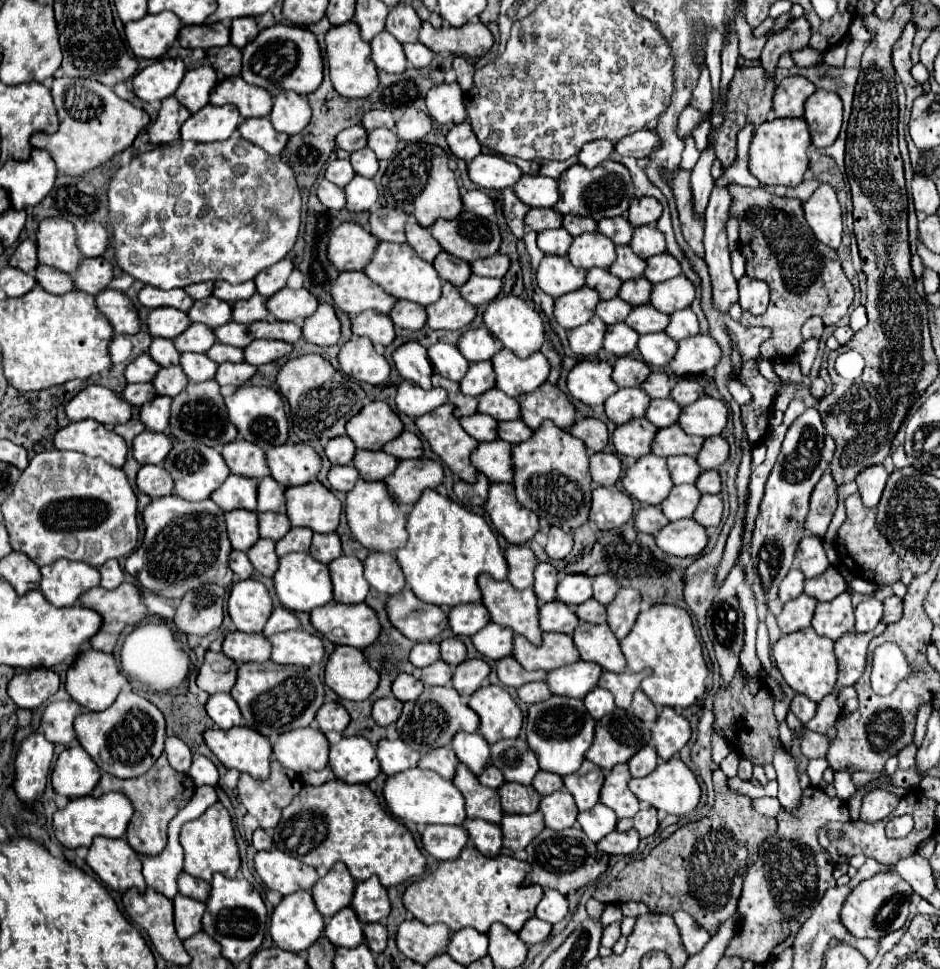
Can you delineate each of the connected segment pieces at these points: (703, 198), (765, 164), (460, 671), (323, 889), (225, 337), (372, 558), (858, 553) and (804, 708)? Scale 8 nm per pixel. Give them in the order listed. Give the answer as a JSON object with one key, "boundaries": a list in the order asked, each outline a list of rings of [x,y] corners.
{"boundaries":[[[[707,146],[705,152],[701,152],[699,162],[693,168],[691,174],[691,192],[693,192],[693,210],[697,218],[703,218],[707,202],[709,202],[709,190],[713,188],[713,178],[711,178],[711,162],[715,160],[713,146]]],[[[777,118],[773,122],[763,122],[755,128],[753,140],[749,146],[749,172],[763,184],[783,184],[797,186],[807,172],[809,158],[807,148],[811,146],[811,136],[807,130],[807,122],[803,118]]],[[[465,660],[455,668],[451,684],[461,696],[471,696],[487,676],[489,676],[489,664],[487,662]]],[[[337,862],[325,876],[321,876],[315,886],[311,888],[313,902],[317,910],[331,918],[335,912],[351,904],[355,890],[355,880],[351,878],[347,866],[343,862]]],[[[227,322],[225,326],[219,326],[213,332],[221,344],[229,344],[235,348],[245,348],[251,342],[247,326],[239,326],[237,322]]],[[[371,552],[363,562],[363,566],[365,566],[365,578],[371,584],[371,588],[383,594],[397,594],[397,590],[405,588],[405,578],[395,560],[395,554]]],[[[853,494],[853,496],[845,498],[845,510],[847,510],[847,518],[841,524],[841,528],[837,530],[837,542],[835,542],[841,564],[853,576],[869,578],[877,586],[897,582],[899,580],[899,574],[897,574],[899,558],[893,554],[889,542],[885,542],[885,538],[881,538],[881,532],[875,528],[877,510],[865,510],[865,506],[861,506],[861,496],[859,494]]],[[[795,694],[791,702],[791,712],[797,716],[801,724],[807,724],[815,716],[815,710],[817,710],[815,702],[809,702],[809,698],[805,698],[803,694]]]]}

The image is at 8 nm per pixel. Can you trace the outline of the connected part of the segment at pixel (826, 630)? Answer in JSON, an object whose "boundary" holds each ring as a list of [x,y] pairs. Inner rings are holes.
{"boundary":[[[841,594],[833,602],[819,602],[815,608],[813,616],[813,630],[819,636],[825,636],[829,640],[837,640],[843,634],[851,632],[855,624],[853,618],[853,604],[851,604],[851,594]]]}

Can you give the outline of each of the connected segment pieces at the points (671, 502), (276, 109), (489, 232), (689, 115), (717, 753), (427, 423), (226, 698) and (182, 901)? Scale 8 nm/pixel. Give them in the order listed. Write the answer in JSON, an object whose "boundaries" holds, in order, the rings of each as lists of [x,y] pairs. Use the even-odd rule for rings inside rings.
{"boundaries":[[[[695,484],[673,486],[669,496],[661,502],[661,510],[671,522],[681,520],[681,518],[691,518],[693,510],[697,508],[699,498],[701,498],[701,492],[695,488]]],[[[281,92],[275,96],[271,110],[271,124],[277,132],[299,134],[311,120],[311,108],[305,96],[295,92]]],[[[467,210],[455,220],[439,218],[431,226],[431,234],[445,252],[465,262],[493,256],[501,244],[499,226],[493,220],[469,214]]],[[[687,106],[687,108],[679,114],[679,120],[677,120],[677,132],[679,132],[679,136],[683,138],[683,136],[691,134],[691,132],[695,130],[695,126],[697,126],[703,118],[705,118],[703,112],[699,112],[699,110],[693,108],[693,106]]],[[[713,734],[713,750],[711,752],[713,752],[713,762],[721,764],[721,760],[731,752],[731,746],[729,746],[729,742],[725,738]]],[[[449,402],[419,416],[415,424],[429,442],[431,450],[451,468],[455,476],[459,476],[463,482],[475,482],[477,470],[469,462],[469,454],[479,442],[461,428]]],[[[213,694],[207,700],[207,714],[213,720],[215,728],[229,730],[241,724],[241,712],[231,694]]],[[[177,894],[173,898],[173,910],[175,910],[175,930],[181,940],[187,940],[189,936],[201,932],[201,914],[205,910],[203,902]]]]}

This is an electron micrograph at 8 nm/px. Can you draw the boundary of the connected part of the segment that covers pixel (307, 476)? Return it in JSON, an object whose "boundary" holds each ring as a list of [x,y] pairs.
{"boundary":[[[281,444],[267,452],[267,466],[281,486],[301,486],[317,478],[321,456],[305,444]]]}

